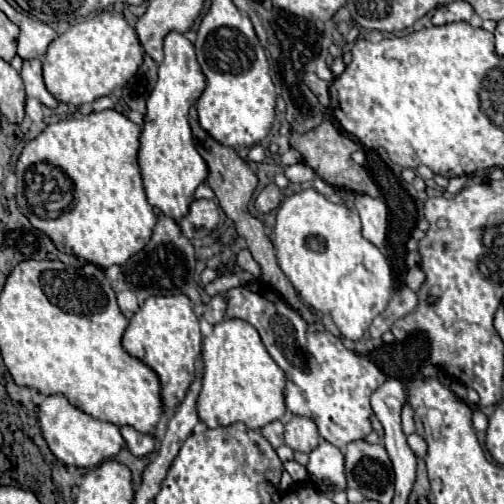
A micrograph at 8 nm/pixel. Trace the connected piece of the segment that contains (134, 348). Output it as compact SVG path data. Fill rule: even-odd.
M185 295L149 297L129 321L123 335L123 347L159 375L163 387L163 407L167 417L171 417L195 377L195 357L201 355L199 319L193 313L191 301Z

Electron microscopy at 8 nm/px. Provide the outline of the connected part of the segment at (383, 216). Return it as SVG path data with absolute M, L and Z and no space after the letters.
M355 195L355 209L359 211L363 223L363 237L373 245L383 247L383 237L387 237L387 205L385 201L371 195Z

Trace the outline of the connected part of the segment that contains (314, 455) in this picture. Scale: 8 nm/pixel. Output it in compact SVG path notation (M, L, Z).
M323 439L319 443L319 447L309 453L307 471L313 473L321 481L331 481L333 483L333 493L339 493L339 491L347 489L345 457L343 457L341 449L337 449L335 445L331 445Z

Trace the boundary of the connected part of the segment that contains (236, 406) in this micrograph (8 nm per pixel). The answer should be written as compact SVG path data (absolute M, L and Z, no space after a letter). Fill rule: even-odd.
M225 319L203 339L203 389L197 399L201 421L215 429L231 423L245 423L259 431L285 413L285 373L271 359L257 329L243 319Z

